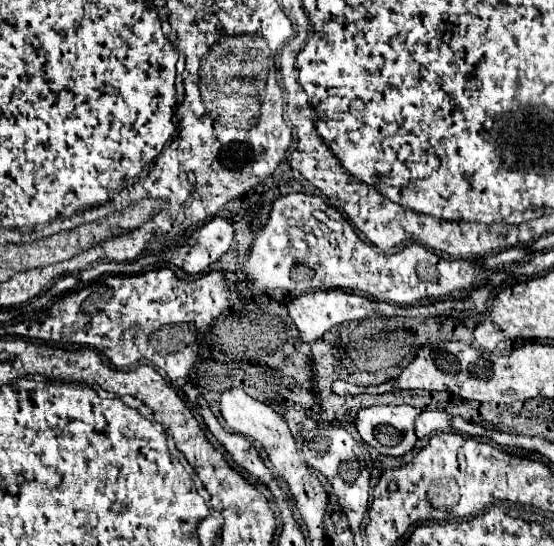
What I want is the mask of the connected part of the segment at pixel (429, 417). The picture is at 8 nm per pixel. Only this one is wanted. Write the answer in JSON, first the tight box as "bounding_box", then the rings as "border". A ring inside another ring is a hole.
{"bounding_box":[415,410,445,440],"border":[[[431,410],[421,412],[419,418],[415,420],[417,440],[421,440],[425,436],[431,436],[435,432],[441,432],[443,430],[443,422],[445,422],[445,414],[441,414],[441,412],[431,412]]]}

